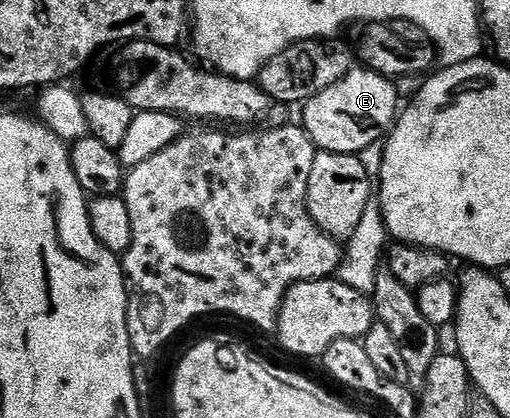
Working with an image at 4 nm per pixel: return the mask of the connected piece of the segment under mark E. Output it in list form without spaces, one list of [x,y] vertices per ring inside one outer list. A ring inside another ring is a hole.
[[[353,67],[351,70],[338,81],[335,85],[331,85],[325,90],[324,93],[319,94],[317,97],[312,97],[309,104],[306,106],[307,113],[313,120],[319,121],[319,125],[323,129],[335,129],[339,125],[339,129],[343,133],[317,133],[317,131],[311,133],[311,142],[314,143],[316,150],[324,153],[353,153],[356,155],[362,155],[365,151],[365,147],[370,145],[380,144],[388,136],[389,130],[394,126],[397,120],[397,114],[401,109],[401,101],[399,105],[399,93],[395,90],[396,82],[390,77],[382,77],[379,73],[373,72],[373,70],[366,67]]]

